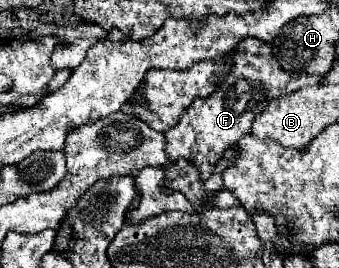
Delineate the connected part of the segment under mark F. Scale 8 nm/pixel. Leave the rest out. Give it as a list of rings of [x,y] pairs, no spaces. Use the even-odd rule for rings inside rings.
[[[247,37],[237,45],[233,69],[227,73],[219,89],[207,99],[195,99],[189,105],[189,109],[181,115],[181,121],[165,133],[167,139],[165,153],[171,163],[177,163],[177,159],[181,157],[187,159],[191,165],[197,167],[201,181],[207,181],[215,169],[215,163],[223,157],[223,153],[231,145],[235,145],[241,137],[251,133],[251,123],[255,115],[261,113],[271,99],[281,97],[285,93],[293,93],[307,85],[317,85],[319,81],[321,81],[319,75],[287,73],[273,57],[269,43],[255,37]]]

